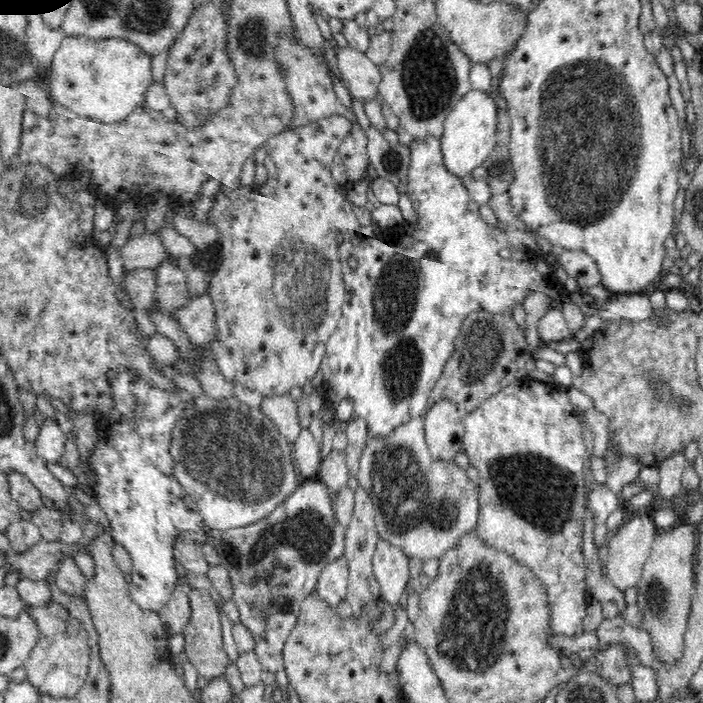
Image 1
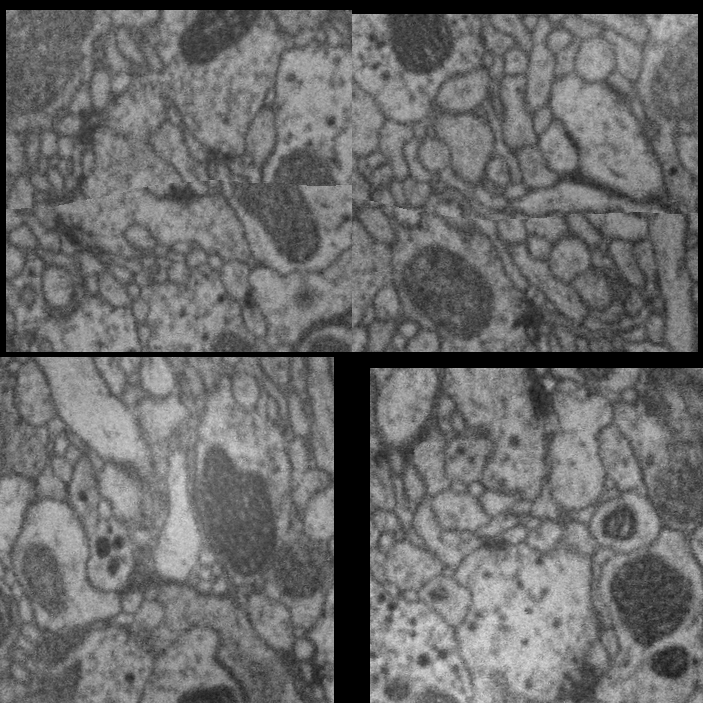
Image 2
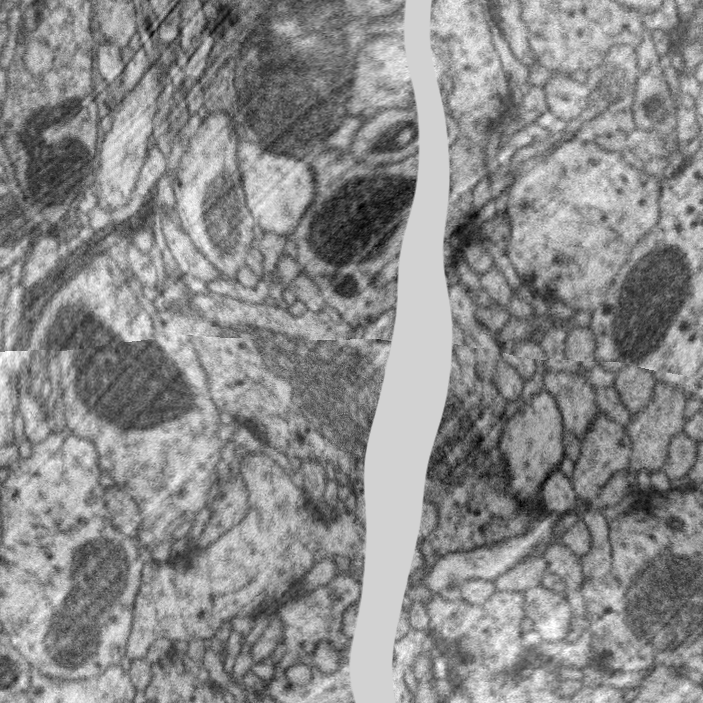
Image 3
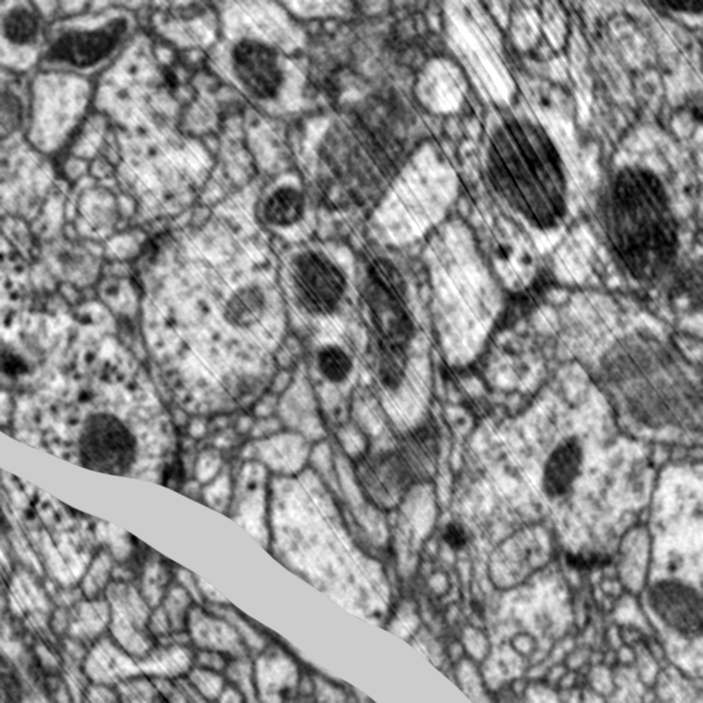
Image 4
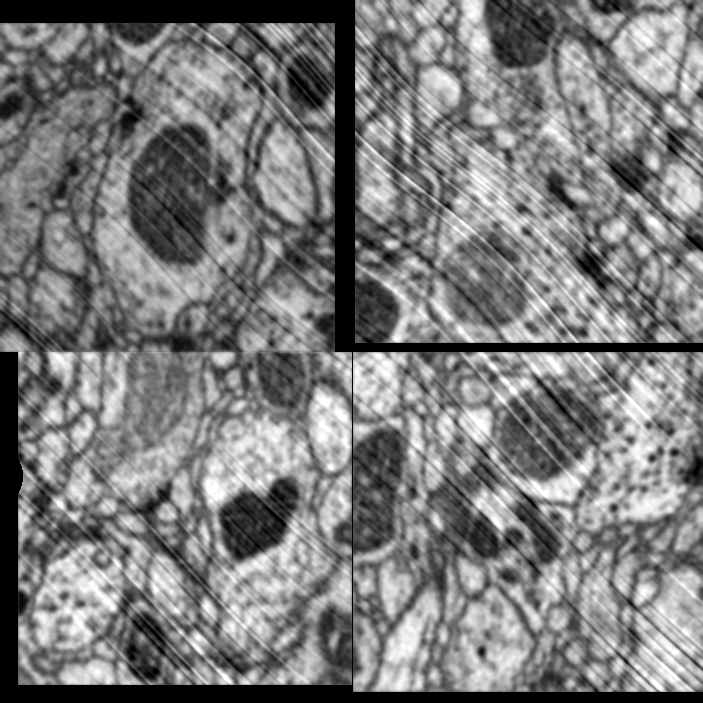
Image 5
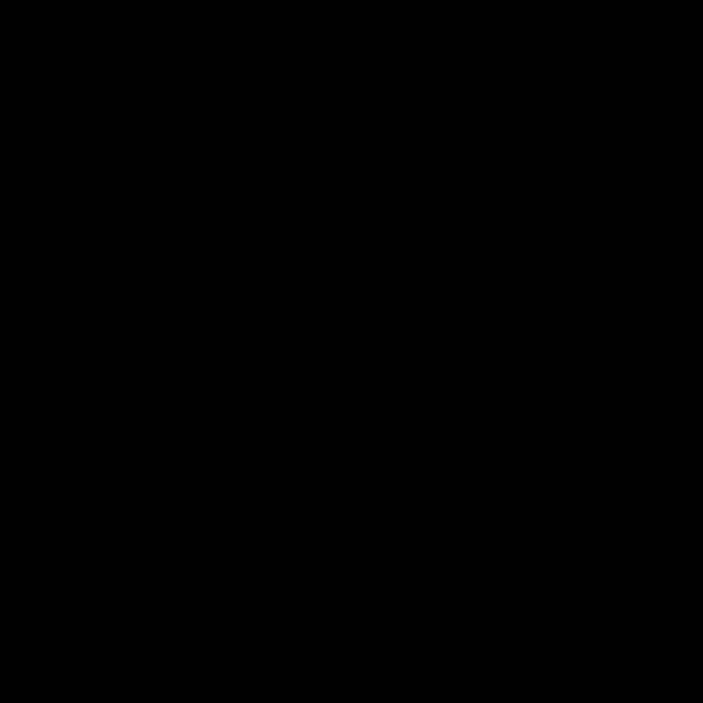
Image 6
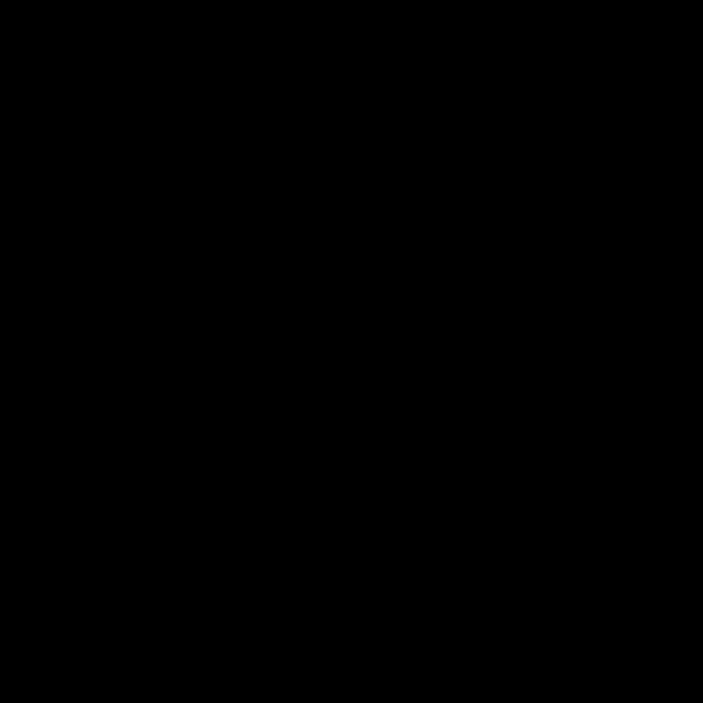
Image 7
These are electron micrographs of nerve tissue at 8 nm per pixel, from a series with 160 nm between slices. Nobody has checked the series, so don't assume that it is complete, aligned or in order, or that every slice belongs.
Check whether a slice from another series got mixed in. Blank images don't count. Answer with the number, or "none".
none

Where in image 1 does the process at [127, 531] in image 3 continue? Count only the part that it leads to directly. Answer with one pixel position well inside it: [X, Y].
[627, 553]

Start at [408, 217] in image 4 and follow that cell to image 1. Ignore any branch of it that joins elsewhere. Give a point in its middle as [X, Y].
[468, 134]

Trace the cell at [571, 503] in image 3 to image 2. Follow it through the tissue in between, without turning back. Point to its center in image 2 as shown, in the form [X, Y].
[557, 147]

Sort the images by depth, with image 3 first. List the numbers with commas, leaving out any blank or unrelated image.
3, 2, 4, 5, 1

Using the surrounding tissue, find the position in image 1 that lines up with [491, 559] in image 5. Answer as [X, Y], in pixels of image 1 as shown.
[300, 579]

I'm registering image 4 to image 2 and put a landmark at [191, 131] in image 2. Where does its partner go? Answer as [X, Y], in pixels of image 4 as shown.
[562, 536]

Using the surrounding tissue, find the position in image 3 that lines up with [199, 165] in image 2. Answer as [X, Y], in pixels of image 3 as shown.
[199, 532]

